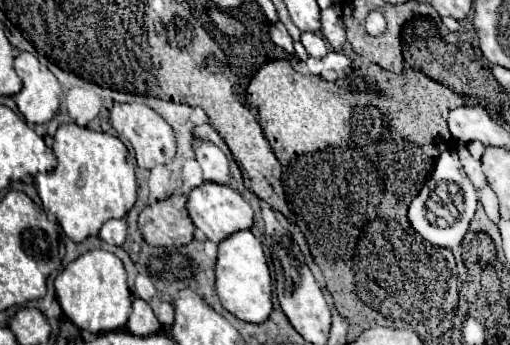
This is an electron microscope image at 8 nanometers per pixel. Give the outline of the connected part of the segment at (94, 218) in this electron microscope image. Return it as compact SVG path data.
M62 124L52 144L58 166L48 174L36 176L36 190L42 206L64 228L66 236L80 244L96 236L106 220L124 218L137 199L134 166L128 162L126 146L104 132Z

